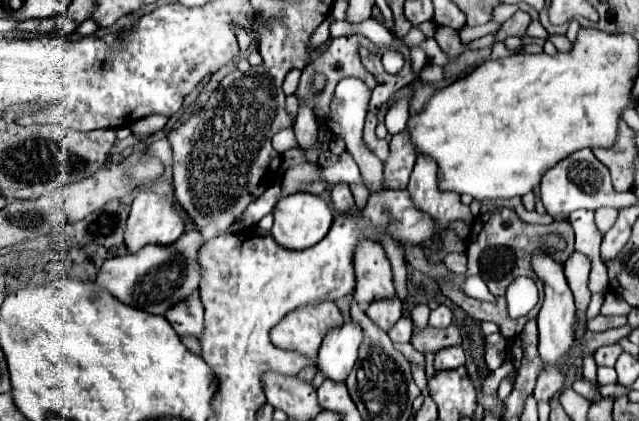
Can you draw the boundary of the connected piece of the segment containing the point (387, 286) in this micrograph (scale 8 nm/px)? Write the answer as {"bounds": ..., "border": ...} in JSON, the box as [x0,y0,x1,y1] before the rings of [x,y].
{"bounds":[353,239,395,305],"border":[[[363,239],[363,243],[359,243],[353,253],[353,269],[355,269],[353,295],[359,305],[369,305],[371,301],[395,295],[391,265],[379,243]]]}

